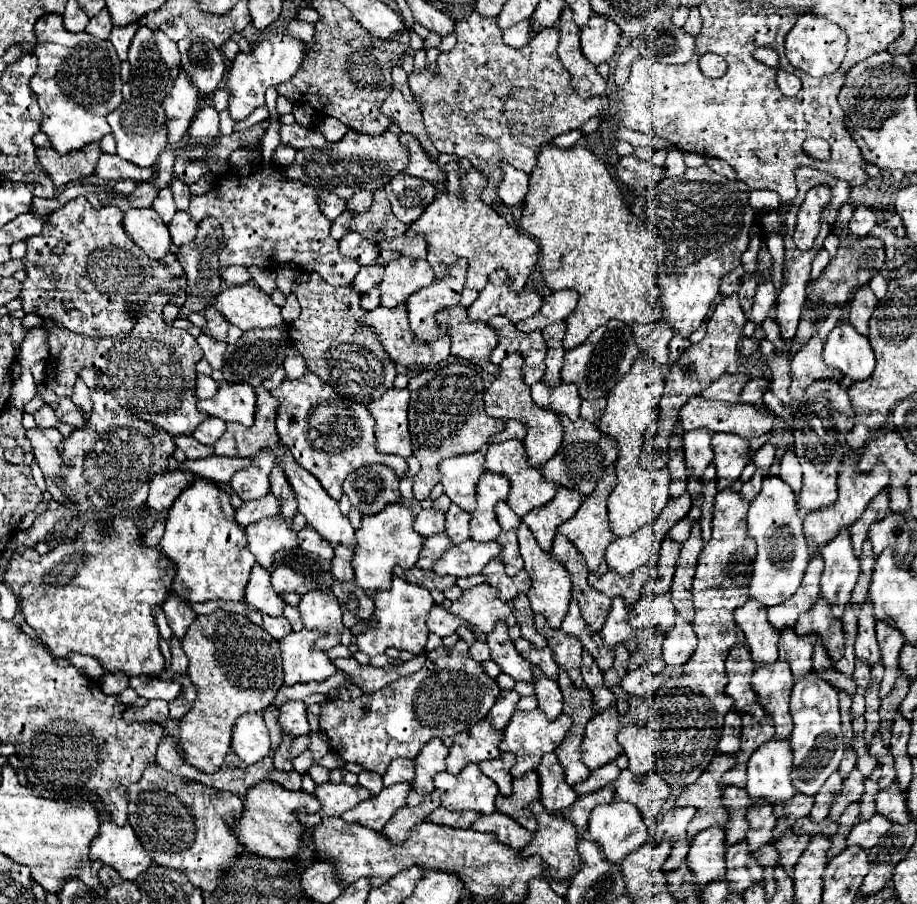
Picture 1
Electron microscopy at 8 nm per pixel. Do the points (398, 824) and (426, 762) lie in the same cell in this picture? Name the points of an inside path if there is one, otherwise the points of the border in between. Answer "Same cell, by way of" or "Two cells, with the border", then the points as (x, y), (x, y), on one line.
Two cells, with the border (407, 805), (419, 806), (426, 799), (426, 796), (434, 792), (435, 789)

